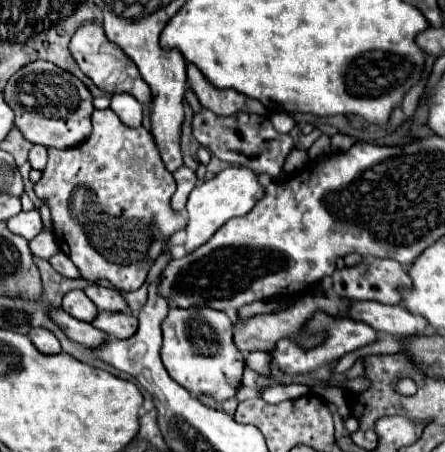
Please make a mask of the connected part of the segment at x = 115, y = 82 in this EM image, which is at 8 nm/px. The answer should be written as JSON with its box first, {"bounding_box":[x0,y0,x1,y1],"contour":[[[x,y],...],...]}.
{"bounding_box":[70,22,150,106],"contour":[[[86,22],[84,26],[80,26],[72,40],[70,40],[70,54],[74,56],[76,64],[80,66],[80,70],[104,92],[108,94],[120,94],[120,92],[128,92],[132,94],[142,106],[150,106],[150,88],[146,86],[146,82],[142,80],[142,76],[138,74],[138,68],[134,66],[134,62],[124,54],[122,48],[118,48],[114,42],[110,42],[104,34],[102,22]]]}

